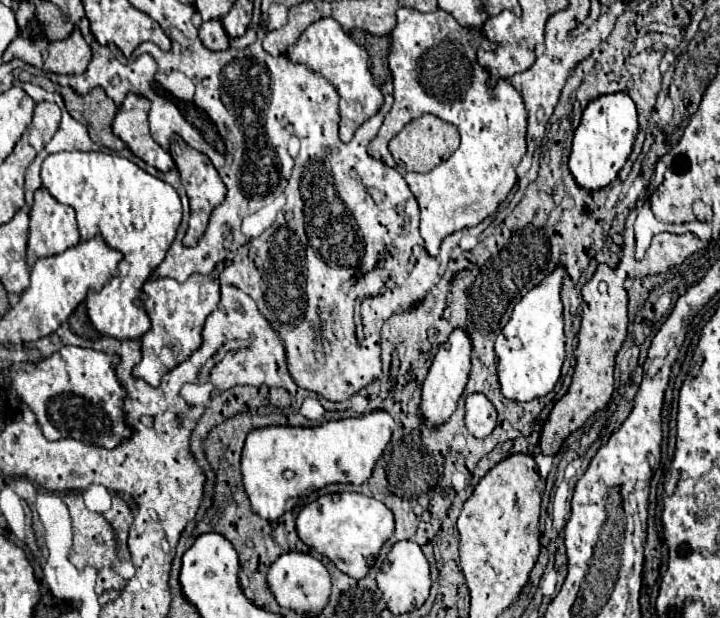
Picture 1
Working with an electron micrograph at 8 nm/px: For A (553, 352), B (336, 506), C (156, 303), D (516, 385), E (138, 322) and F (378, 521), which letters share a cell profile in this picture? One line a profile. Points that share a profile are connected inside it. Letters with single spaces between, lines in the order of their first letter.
A D
B F
C
E

